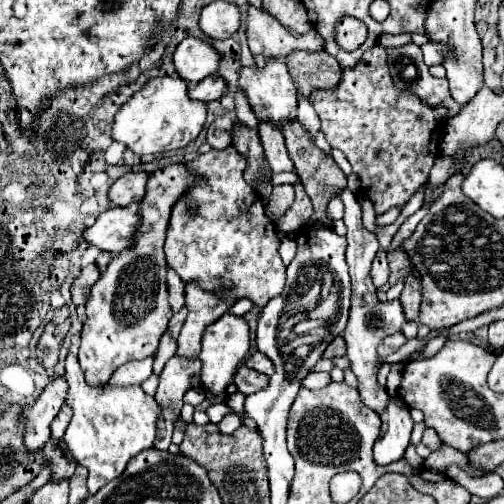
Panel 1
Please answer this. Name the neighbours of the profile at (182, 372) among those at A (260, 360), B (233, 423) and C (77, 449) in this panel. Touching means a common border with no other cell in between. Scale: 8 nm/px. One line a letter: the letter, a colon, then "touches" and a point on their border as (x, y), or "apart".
A: apart
B: apart
C: touches (156, 402)

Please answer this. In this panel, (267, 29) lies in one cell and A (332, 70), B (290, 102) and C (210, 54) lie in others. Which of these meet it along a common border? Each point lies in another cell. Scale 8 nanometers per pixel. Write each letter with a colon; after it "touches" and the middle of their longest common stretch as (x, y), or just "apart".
A: touches (303, 49)
B: touches (275, 58)
C: apart

